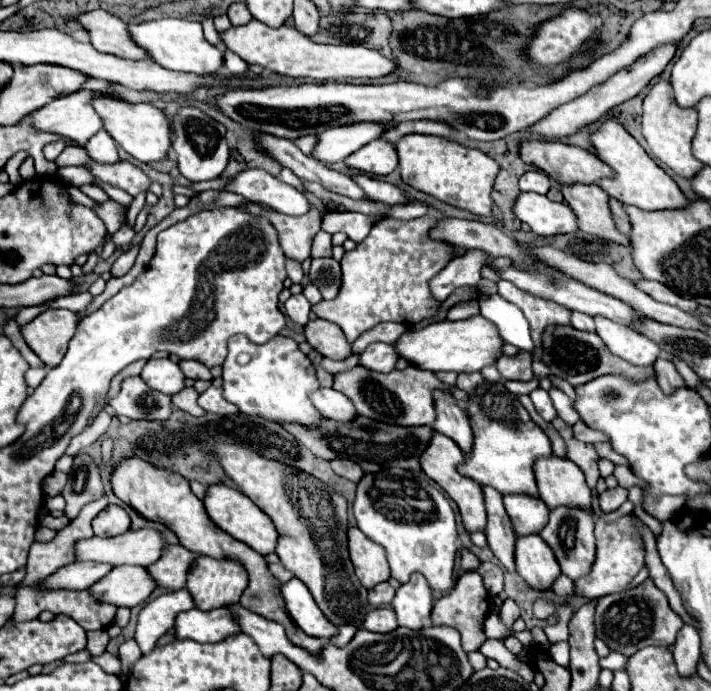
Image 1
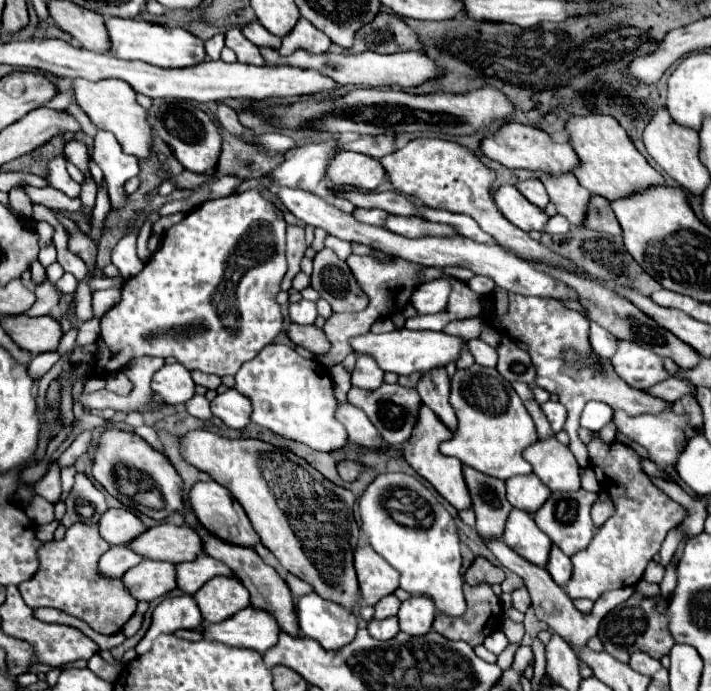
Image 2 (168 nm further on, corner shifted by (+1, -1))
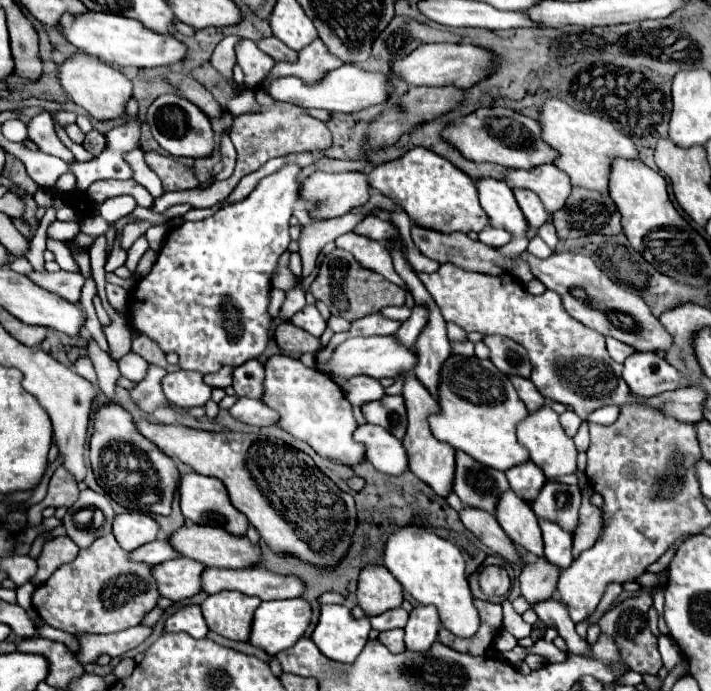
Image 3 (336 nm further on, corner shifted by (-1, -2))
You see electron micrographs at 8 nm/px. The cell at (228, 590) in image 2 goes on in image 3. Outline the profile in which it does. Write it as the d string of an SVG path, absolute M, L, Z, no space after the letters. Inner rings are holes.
M223 590L207 596L201 604L201 610L209 630L229 640L247 640L253 612L259 604L259 598L237 594L233 590Z

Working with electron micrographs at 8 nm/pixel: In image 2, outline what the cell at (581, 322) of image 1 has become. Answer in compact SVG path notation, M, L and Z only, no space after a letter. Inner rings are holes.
M591 323L589 337L591 337L591 345L593 345L597 355L601 355L601 357L613 357L615 355L615 351L617 351L617 339L611 333L607 333L603 327Z

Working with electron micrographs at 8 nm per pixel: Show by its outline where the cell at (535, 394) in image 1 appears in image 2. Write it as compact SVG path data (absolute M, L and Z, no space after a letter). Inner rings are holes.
M547 401L545 405L541 405L549 423L551 423L551 429L553 431L561 431L563 425L565 425L565 419L567 419L567 409L559 403L559 401Z

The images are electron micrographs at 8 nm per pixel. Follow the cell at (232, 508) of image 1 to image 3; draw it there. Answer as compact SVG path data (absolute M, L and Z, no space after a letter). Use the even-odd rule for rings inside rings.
M197 472L185 474L179 480L179 494L181 494L181 512L187 520L201 526L219 526L223 530L229 530L229 534L247 534L249 520L231 504L227 488L221 480L201 476Z

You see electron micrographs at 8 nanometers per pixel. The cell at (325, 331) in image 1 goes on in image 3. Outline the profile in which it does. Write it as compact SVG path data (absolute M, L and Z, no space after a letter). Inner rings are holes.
M283 322L277 330L275 330L275 342L287 350L287 352L311 352L317 354L321 350L321 340L313 338L309 332L303 332L299 326L293 326L291 322Z

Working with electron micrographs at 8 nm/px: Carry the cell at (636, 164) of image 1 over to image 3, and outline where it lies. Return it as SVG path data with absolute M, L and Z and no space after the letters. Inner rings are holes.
M551 98L541 108L541 126L543 126L543 140L559 150L559 158L555 166L569 174L573 186L581 186L587 190L595 190L601 194L609 192L609 172L611 162L615 158L631 158L639 160L639 150L629 136L619 132L609 120L603 120L595 114L585 114L573 110L563 100Z

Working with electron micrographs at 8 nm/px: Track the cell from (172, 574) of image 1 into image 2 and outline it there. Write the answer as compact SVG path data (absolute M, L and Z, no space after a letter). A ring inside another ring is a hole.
M203 555L199 557L199 561L187 561L187 563L181 563L177 565L177 583L179 583L179 589L183 589L185 593L193 595L197 593L207 581L211 581L213 577L235 577L235 573L223 565L221 561L209 557L209 555Z

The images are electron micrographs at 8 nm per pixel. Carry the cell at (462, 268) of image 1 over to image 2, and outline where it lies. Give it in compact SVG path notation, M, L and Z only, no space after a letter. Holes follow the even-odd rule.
M449 277L443 279L435 279L431 283L421 283L413 297L411 297L411 305L417 309L417 315L427 315L427 313L439 313L445 309L447 297L451 293L451 285L449 285Z

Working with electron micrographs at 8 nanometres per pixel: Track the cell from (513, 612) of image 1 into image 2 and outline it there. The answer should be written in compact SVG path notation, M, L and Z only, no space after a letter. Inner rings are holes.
M525 585L513 591L513 607L519 609L519 611L523 611L523 613L531 607L531 597L529 597L529 591L527 591Z

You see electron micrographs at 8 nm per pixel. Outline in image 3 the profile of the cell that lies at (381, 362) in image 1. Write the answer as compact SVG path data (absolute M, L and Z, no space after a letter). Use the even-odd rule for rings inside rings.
M369 376L351 378L345 384L343 392L345 392L345 398L355 406L361 406L371 400L381 400L385 396L385 388L379 384L379 380L369 378Z

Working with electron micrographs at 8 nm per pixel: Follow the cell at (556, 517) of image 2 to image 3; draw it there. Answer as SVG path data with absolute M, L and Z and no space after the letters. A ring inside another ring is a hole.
M547 482L531 504L537 518L557 522L563 530L575 534L579 522L579 508L581 508L581 492L577 486L561 484L561 482Z

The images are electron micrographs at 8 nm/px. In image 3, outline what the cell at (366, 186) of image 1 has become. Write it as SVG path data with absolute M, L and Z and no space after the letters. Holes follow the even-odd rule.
M487 228L479 232L479 240L489 244L489 246L505 246L511 240L511 234L507 230L497 230L497 228Z

